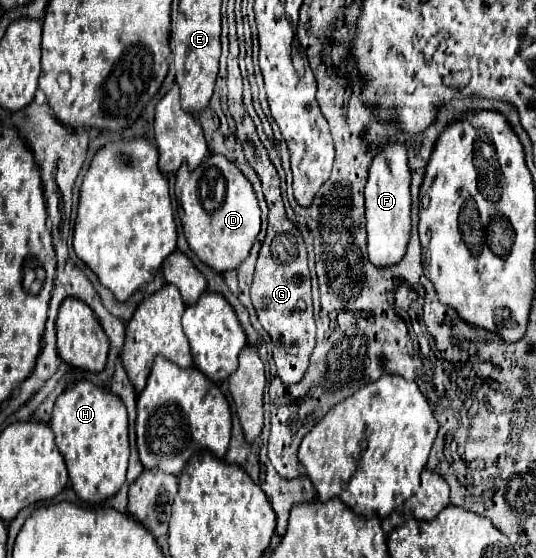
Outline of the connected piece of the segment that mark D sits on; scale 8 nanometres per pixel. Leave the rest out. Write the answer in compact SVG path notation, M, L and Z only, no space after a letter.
M208 154L196 170L178 170L174 192L184 210L182 228L186 240L196 256L220 274L238 268L260 232L260 206L252 184L236 164L222 154Z

